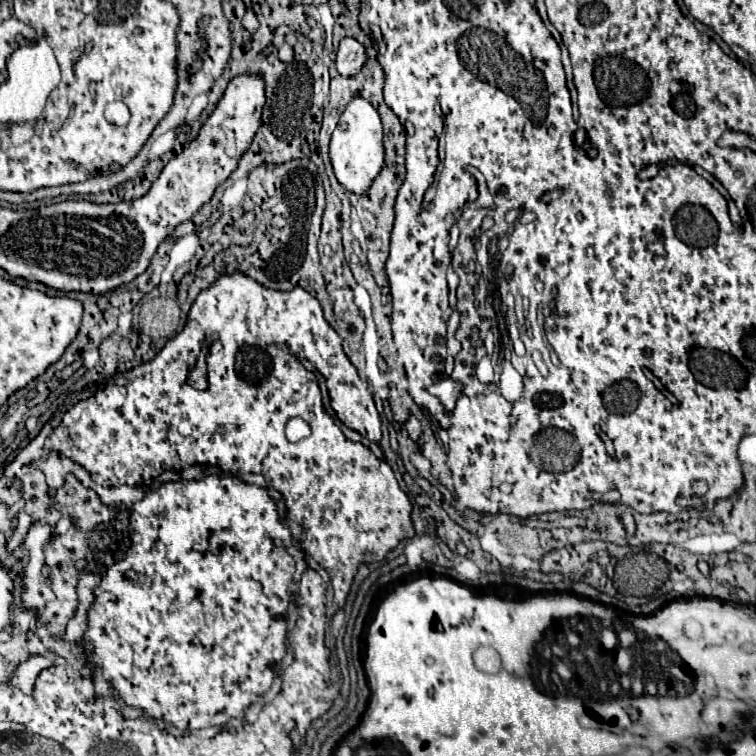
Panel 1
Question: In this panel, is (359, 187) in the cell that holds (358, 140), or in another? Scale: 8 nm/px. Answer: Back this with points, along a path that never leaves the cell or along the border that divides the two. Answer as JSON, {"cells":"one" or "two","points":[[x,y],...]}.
{"cells":"one","points":[[357,164]]}

